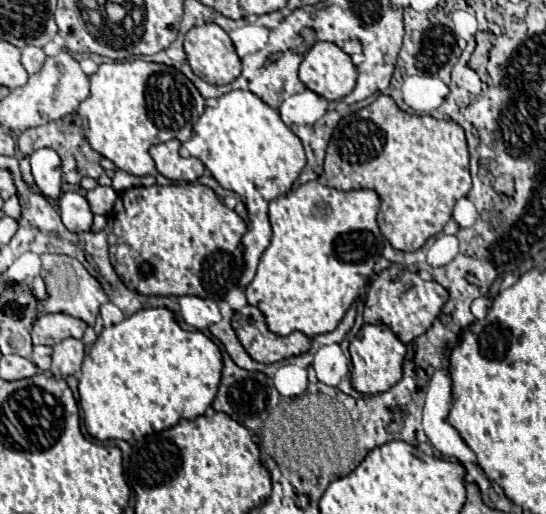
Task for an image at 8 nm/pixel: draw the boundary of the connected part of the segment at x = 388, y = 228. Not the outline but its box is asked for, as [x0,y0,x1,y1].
[324,94,472,252]

